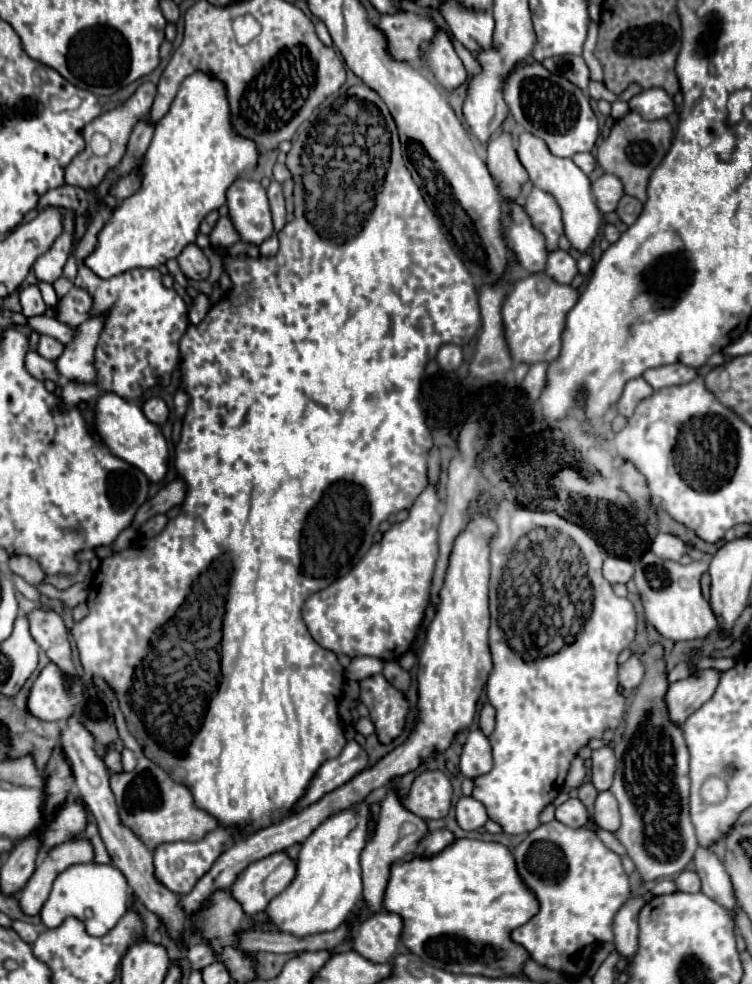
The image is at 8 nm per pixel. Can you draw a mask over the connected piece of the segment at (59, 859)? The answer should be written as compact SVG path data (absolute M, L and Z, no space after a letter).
M76 838L76 842L64 842L64 846L56 846L56 850L48 850L38 860L38 866L28 880L28 884L20 890L20 908L28 916L36 916L46 902L52 882L60 872L74 864L86 864L92 862L94 850L88 838Z

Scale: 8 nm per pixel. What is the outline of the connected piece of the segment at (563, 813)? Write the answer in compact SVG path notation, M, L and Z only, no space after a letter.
M570 798L556 808L556 820L570 828L582 828L588 820L588 812L578 798Z

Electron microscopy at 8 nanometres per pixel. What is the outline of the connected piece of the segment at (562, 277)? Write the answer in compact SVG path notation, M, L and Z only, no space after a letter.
M564 250L550 252L548 266L546 266L546 274L550 278L556 278L556 282L560 282L560 284L570 284L572 278L576 276L576 272L578 272L576 260L568 252L564 252Z

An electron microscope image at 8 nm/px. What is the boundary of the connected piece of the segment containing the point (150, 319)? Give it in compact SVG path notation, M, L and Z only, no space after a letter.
M78 264L74 284L92 294L92 314L110 312L96 348L96 384L100 384L100 390L136 400L156 384L170 384L170 376L178 366L178 342L188 328L188 308L172 288L162 286L160 270L130 270L118 278L102 280Z

